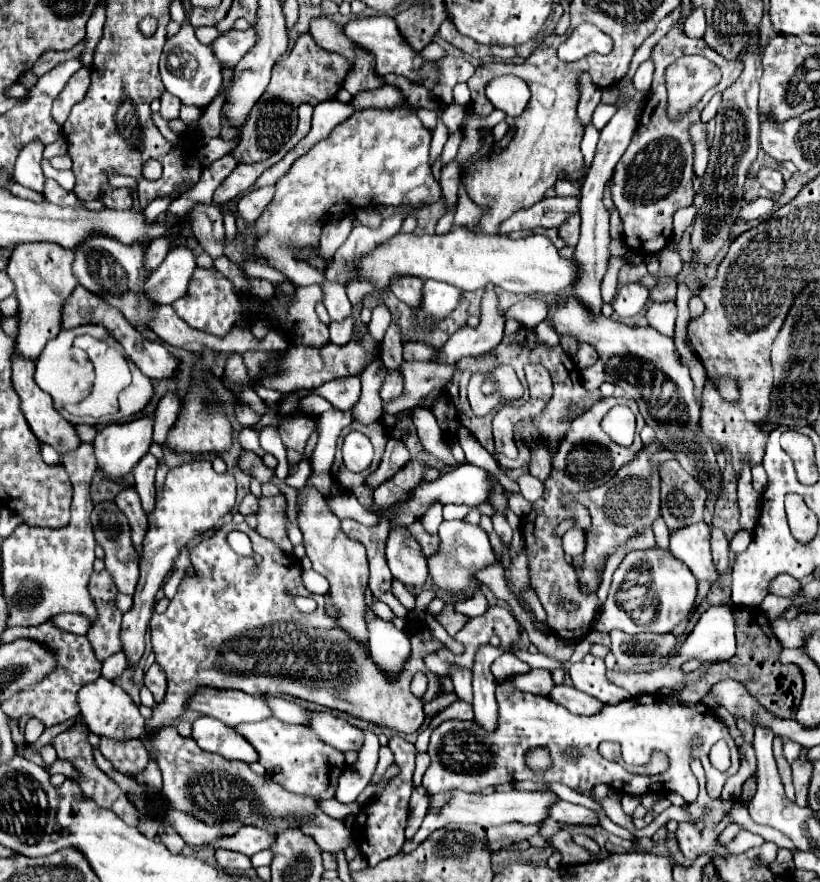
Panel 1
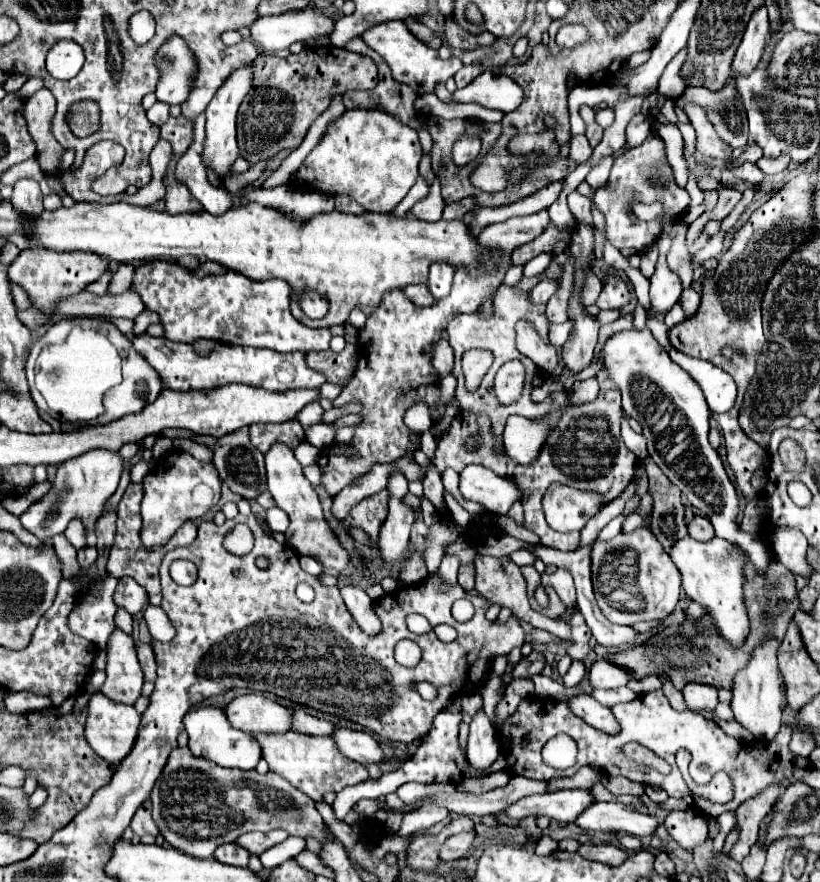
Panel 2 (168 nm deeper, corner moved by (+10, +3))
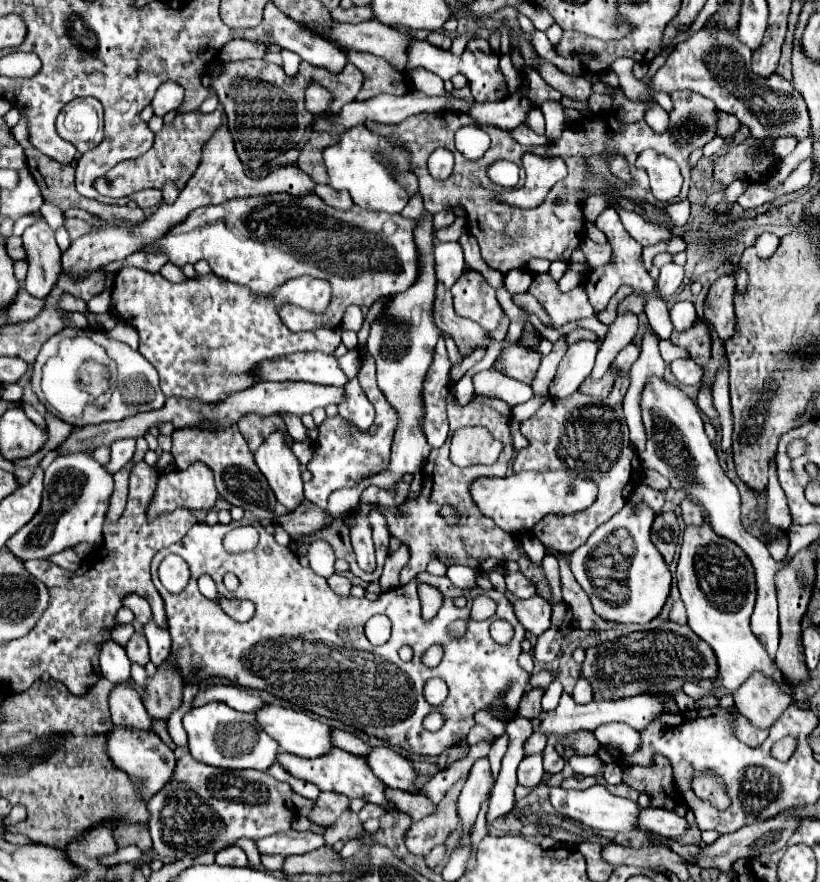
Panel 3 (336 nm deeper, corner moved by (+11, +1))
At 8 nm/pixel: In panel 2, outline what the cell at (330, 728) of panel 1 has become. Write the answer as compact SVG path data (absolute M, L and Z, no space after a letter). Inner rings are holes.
M334 724L332 740L336 742L338 750L344 756L348 756L360 764L368 764L368 762L378 764L382 760L382 750L380 750L378 742L362 730L352 730L352 728Z

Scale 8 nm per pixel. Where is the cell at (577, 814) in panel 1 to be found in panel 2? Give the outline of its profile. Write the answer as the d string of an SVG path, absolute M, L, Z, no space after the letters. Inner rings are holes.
M594 802L574 820L574 824L584 830L616 830L634 836L652 834L658 826L656 818L640 814L622 802Z

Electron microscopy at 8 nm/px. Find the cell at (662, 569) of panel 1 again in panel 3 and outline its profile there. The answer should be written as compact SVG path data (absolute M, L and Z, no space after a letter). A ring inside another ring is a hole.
M629 500L621 512L601 524L581 548L565 556L569 558L571 570L587 592L595 612L603 620L647 624L661 612L669 596L671 572L649 538L653 518L655 512L647 504ZM629 538L633 538L633 552L629 552Z

